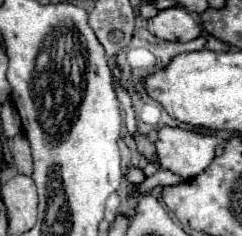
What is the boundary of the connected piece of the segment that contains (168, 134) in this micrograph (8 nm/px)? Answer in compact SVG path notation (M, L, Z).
M161 127L155 147L161 167L193 179L213 161L217 137L181 127Z

